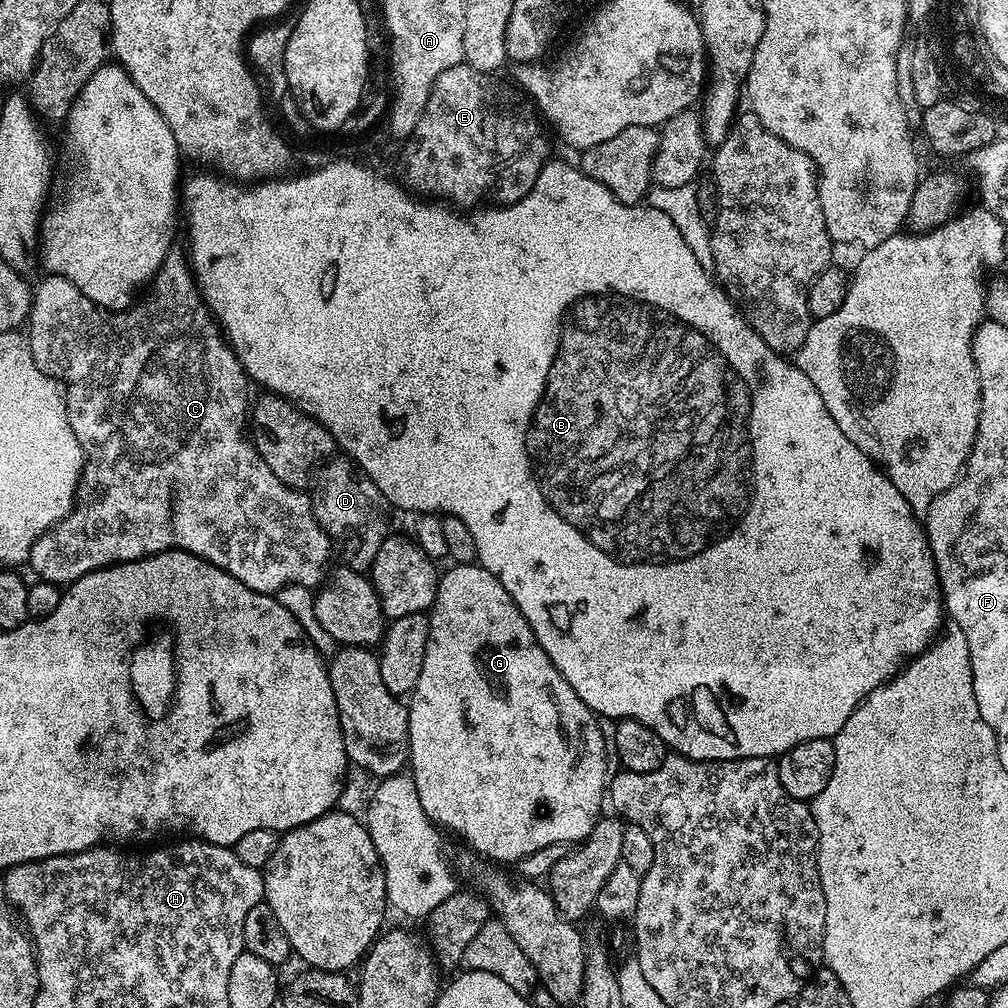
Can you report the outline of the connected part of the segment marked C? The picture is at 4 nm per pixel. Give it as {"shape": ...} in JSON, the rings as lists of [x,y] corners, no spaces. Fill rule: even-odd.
{"shape":[[[169,251],[164,265],[156,272],[151,287],[147,289],[148,297],[145,300],[137,299],[135,303],[123,310],[99,308],[90,298],[86,298],[86,294],[82,294],[82,290],[78,290],[78,286],[74,286],[74,282],[70,282],[64,276],[48,274],[43,277],[45,280],[40,285],[38,283],[35,285],[32,294],[32,311],[29,312],[26,321],[26,335],[32,357],[42,371],[66,382],[68,421],[81,444],[90,449],[91,467],[93,464],[101,472],[100,480],[104,483],[104,489],[101,490],[97,500],[88,500],[85,504],[77,503],[65,520],[59,520],[55,528],[38,537],[36,545],[28,553],[27,563],[32,564],[37,577],[46,578],[50,584],[67,586],[73,580],[82,578],[99,568],[109,568],[111,564],[125,564],[131,560],[140,560],[143,556],[155,556],[158,552],[179,550],[189,552],[191,556],[200,556],[203,560],[209,560],[226,574],[238,578],[242,586],[255,592],[276,594],[285,584],[305,584],[307,588],[315,589],[325,579],[324,571],[328,568],[328,559],[332,556],[334,541],[313,516],[311,499],[301,489],[291,488],[281,482],[274,474],[274,470],[266,466],[255,443],[246,435],[246,417],[250,412],[250,399],[248,400],[250,381],[244,372],[244,367],[233,352],[230,350],[220,352],[222,340],[220,326],[208,311],[204,297],[196,287],[196,277],[192,275],[185,253],[176,251]],[[76,328],[124,328],[125,334],[132,336],[133,342],[144,352],[104,352],[101,356],[76,356]],[[124,444],[128,444],[128,448],[176,448],[176,456],[172,456],[172,460],[156,460],[156,464],[148,464],[148,468],[144,468],[144,464],[132,464],[128,456],[120,456],[120,448],[124,448]]]}

